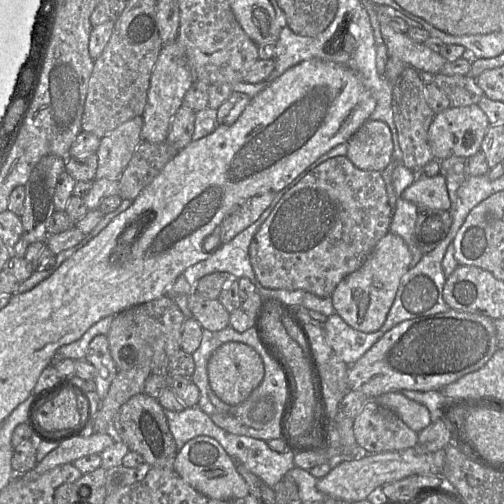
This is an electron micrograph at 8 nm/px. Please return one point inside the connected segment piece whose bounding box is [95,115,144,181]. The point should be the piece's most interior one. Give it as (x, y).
(116, 148)

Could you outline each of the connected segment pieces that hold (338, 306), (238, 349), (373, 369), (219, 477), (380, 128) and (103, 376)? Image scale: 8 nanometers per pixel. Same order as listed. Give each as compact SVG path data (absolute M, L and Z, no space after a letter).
M388 232L375 245L363 265L345 277L331 295L336 313L355 330L371 333L379 330L394 302L400 281L410 269L412 254L406 242Z
M230 341L219 346L211 355L208 365L208 379L214 393L229 405L238 405L248 398L259 386L265 374L259 354L249 345Z
M449 308L442 313L403 321L386 332L358 361L348 367L349 389L364 393L368 399L405 389L441 390L462 376L483 367L497 349L494 319Z
M196 436L188 440L177 451L173 469L196 491L212 499L237 499L249 494L247 483L237 472L236 462L228 455L219 442L210 436Z
M367 120L349 139L346 157L359 169L382 171L393 160L393 140L389 126Z
M96 335L90 342L85 360L96 369L96 393L102 400L109 390L118 370L111 356L107 335Z

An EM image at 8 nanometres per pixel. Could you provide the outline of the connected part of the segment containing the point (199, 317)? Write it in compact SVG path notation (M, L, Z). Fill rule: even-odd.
M191 293L188 295L188 308L203 329L219 331L230 325L230 312L218 299L207 299Z

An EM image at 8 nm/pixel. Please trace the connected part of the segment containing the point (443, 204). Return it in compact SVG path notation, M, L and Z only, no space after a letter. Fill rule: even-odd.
M417 174L416 180L404 190L402 196L416 206L443 211L451 208L446 179L441 174L433 177Z

